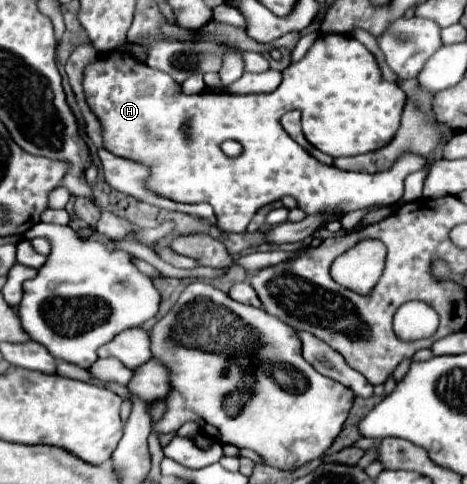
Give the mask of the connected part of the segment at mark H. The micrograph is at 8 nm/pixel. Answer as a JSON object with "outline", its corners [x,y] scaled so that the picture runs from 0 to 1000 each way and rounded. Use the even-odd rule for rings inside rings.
{"outline":[[[692,68],[640,130],[627,130],[606,147],[606,167],[585,192],[392,196],[388,176],[375,171],[349,147],[323,143],[310,130],[293,130],[293,122],[281,122],[268,110],[255,114],[246,105],[221,114],[182,143],[178,180],[191,221],[216,250],[229,312],[323,345],[319,390],[328,390],[332,399],[388,419],[452,419],[465,444],[465,469],[473,477],[520,481],[542,444],[563,424],[597,415],[610,403],[627,403],[640,415],[640,432],[649,432],[657,444],[747,440],[803,424],[846,424],[859,415],[859,382],[867,366],[884,353],[910,349],[919,341],[914,324],[901,324],[893,316],[867,316],[850,329],[850,337],[842,337],[833,353],[816,353],[807,362],[730,353],[713,341],[692,341],[687,333],[670,329],[670,320],[662,320],[640,295],[632,295],[597,254],[606,233],[615,233],[619,225],[640,225],[649,275],[657,291],[683,312],[709,324],[752,324],[807,312],[824,304],[833,287],[842,287],[859,250],[859,229],[867,221],[867,192],[859,188],[859,180],[816,163],[820,159],[807,138],[807,126],[777,89],[769,89],[752,72]],[[482,287],[503,287],[520,300],[520,316],[507,329],[495,329],[473,312],[469,300]]]}

